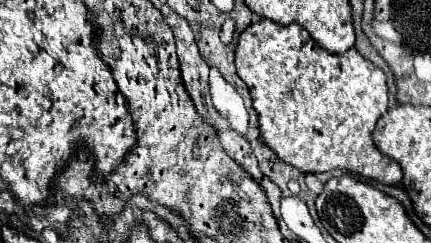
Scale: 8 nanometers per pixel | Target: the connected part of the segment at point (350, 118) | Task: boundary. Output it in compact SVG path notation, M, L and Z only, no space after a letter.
M260 19L246 27L240 35L240 41L236 45L236 69L254 99L254 109L258 111L260 135L264 143L284 163L304 173L344 169L386 185L396 185L402 181L402 167L392 157L384 155L372 139L372 131L378 119L388 111L386 75L372 61L364 59L354 47L342 55L334 55L316 45L310 33L298 23L278 25L270 19Z

